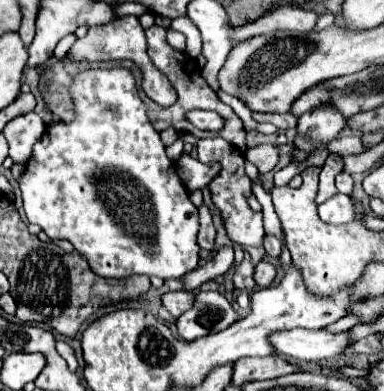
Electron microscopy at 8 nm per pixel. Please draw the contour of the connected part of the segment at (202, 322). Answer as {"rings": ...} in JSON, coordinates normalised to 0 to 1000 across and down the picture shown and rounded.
{"rings":[[[516,747],[505,783],[479,798],[458,834],[464,854],[500,875],[510,864],[573,849],[620,818],[615,793],[573,747]]]}

